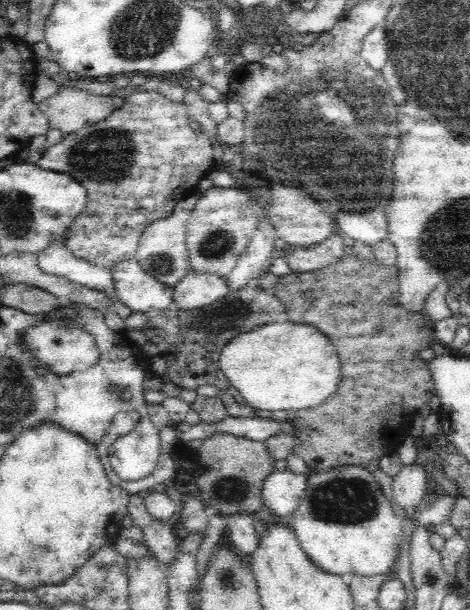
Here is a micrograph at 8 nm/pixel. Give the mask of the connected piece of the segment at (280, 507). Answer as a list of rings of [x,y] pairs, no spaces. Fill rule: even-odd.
[[[343,464],[332,469],[328,468],[327,470],[320,470],[308,474],[292,473],[288,469],[277,470],[265,478],[263,485],[261,485],[261,501],[263,502],[263,505],[267,507],[269,512],[273,513],[273,515],[283,517],[283,520],[285,520],[289,514],[295,515],[295,521],[290,523],[290,525],[292,525],[293,529],[296,531],[303,551],[305,551],[305,553],[309,556],[309,559],[311,559],[311,561],[317,567],[320,567],[329,573],[335,573],[340,576],[343,575],[343,573],[349,573],[351,575],[381,575],[383,573],[394,574],[394,569],[396,566],[395,559],[397,557],[396,554],[397,551],[399,551],[403,541],[403,532],[401,529],[403,529],[404,525],[404,515],[395,509],[394,505],[387,500],[387,498],[385,498],[381,484],[375,480],[375,477],[373,477],[372,473],[366,468],[355,464]]]

